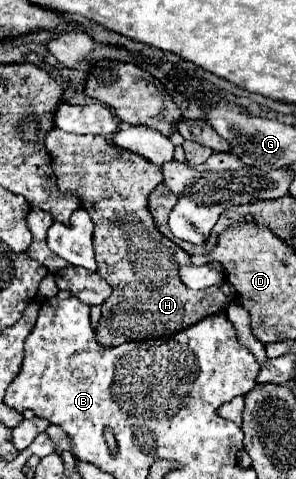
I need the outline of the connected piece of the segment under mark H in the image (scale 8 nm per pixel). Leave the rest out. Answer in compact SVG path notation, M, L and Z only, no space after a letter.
M57 127L51 133L47 133L45 147L53 157L59 187L63 191L67 189L75 193L81 201L81 207L91 215L95 223L93 247L97 251L97 263L99 263L97 271L113 289L111 297L103 305L103 317L97 329L97 341L101 345L115 347L125 341L145 341L153 337L175 335L195 325L197 321L227 309L229 299L219 287L193 291L187 285L183 285L183 281L179 281L179 267L191 263L189 255L155 229L153 217L147 209L151 189L155 189L163 181L161 167L151 165L143 161L143 157L113 145L113 141L109 141L103 135L71 135Z

